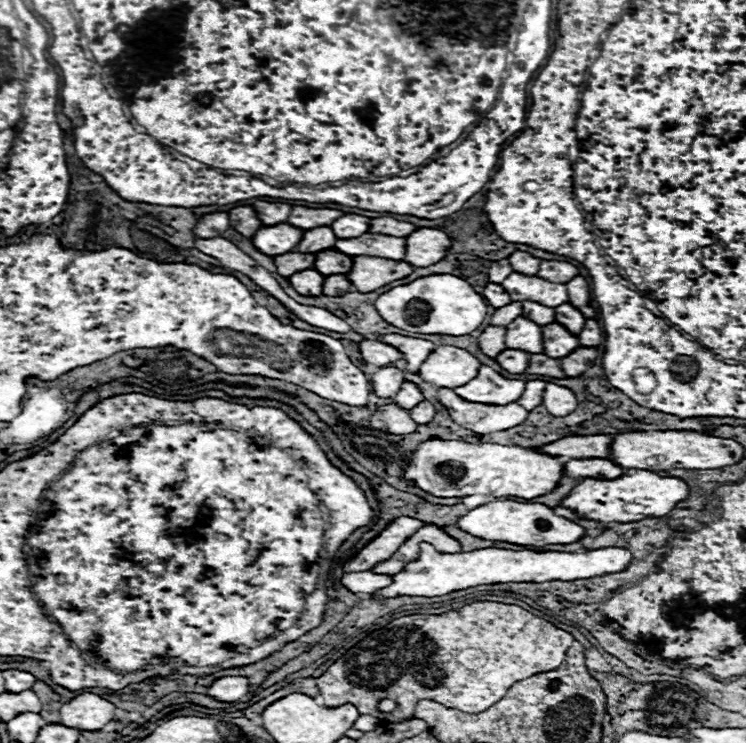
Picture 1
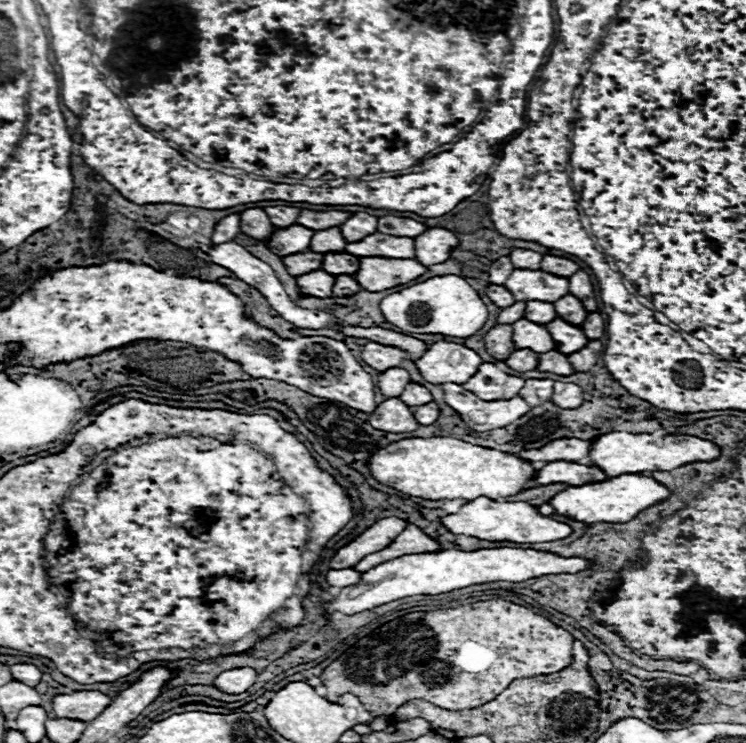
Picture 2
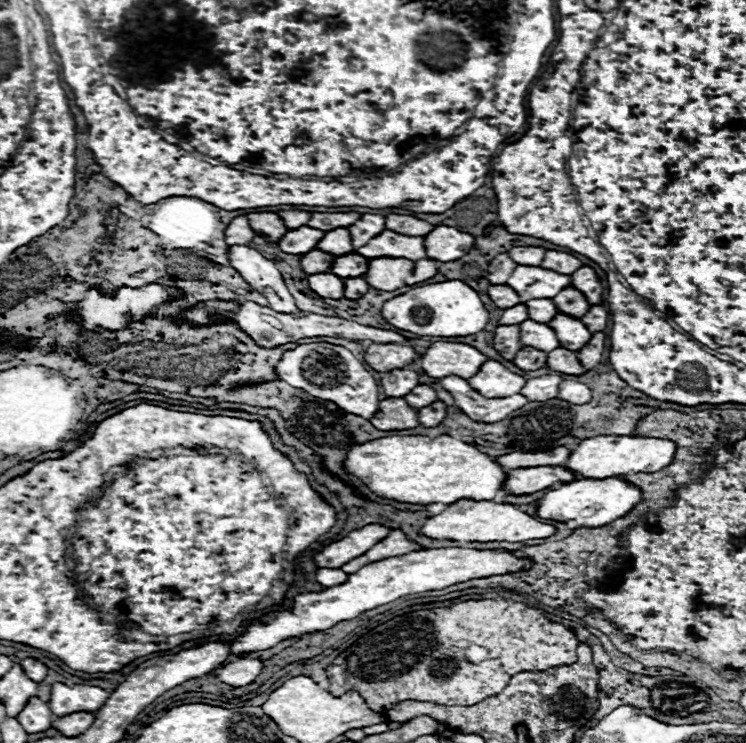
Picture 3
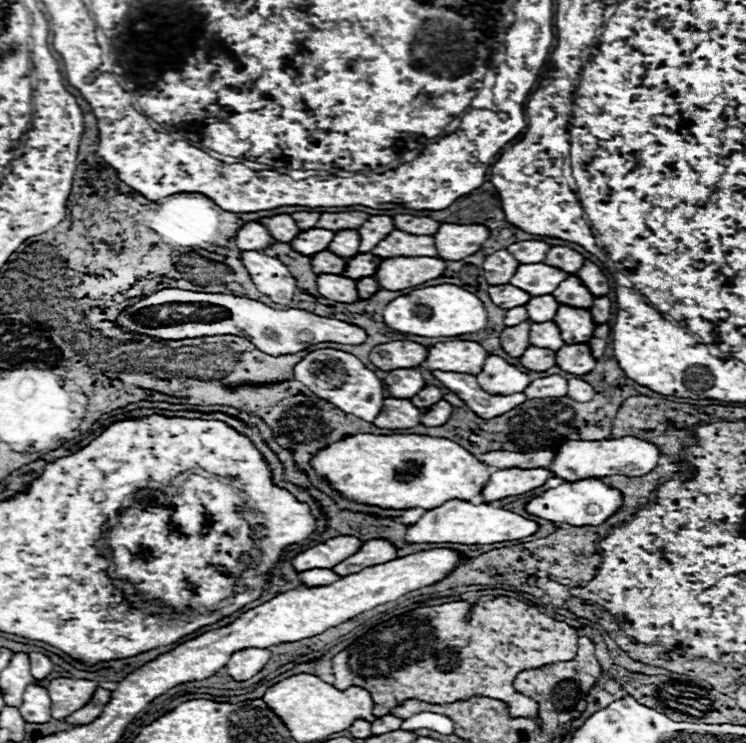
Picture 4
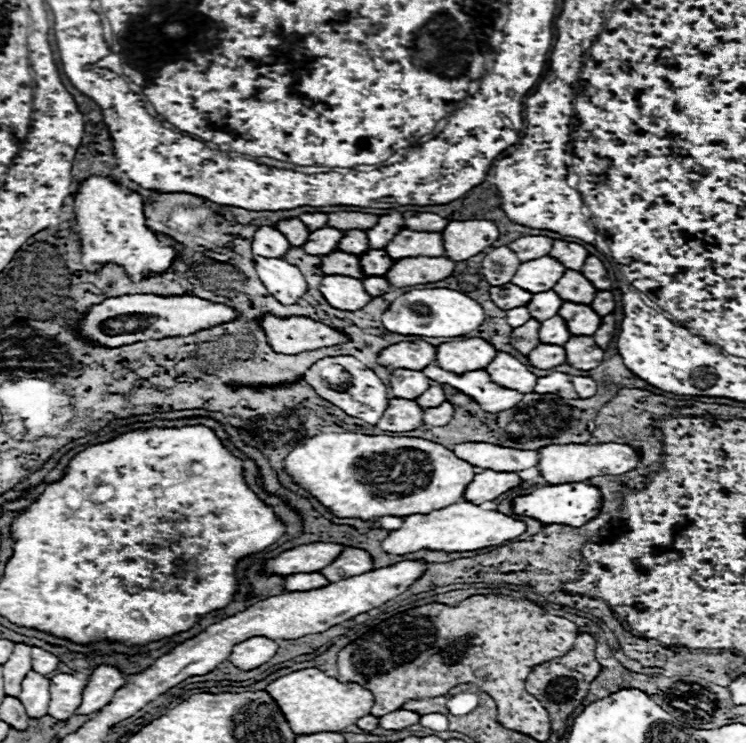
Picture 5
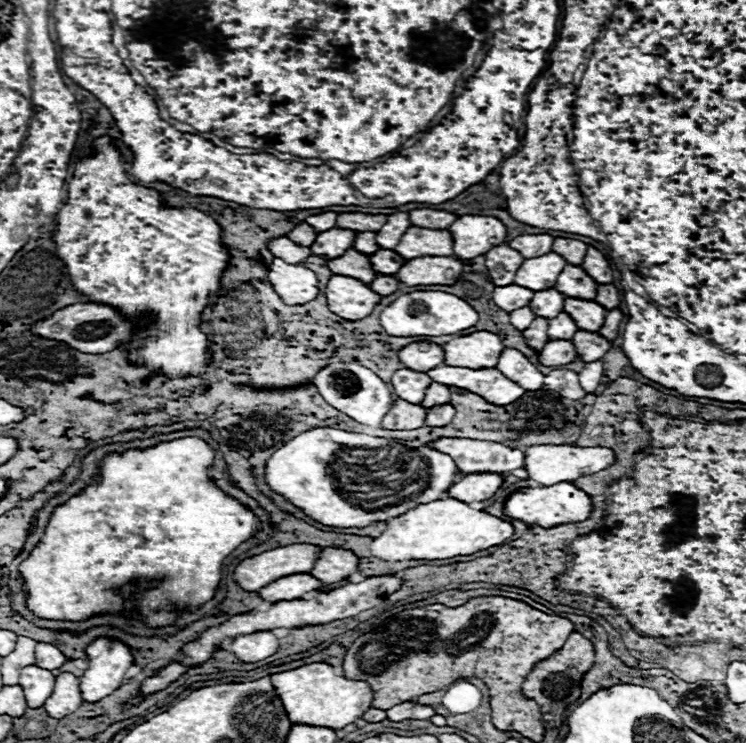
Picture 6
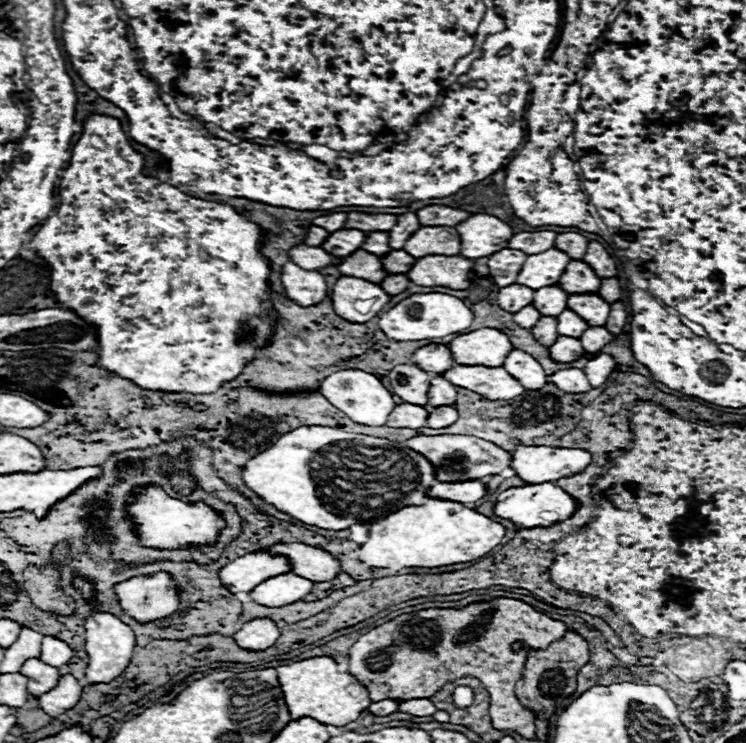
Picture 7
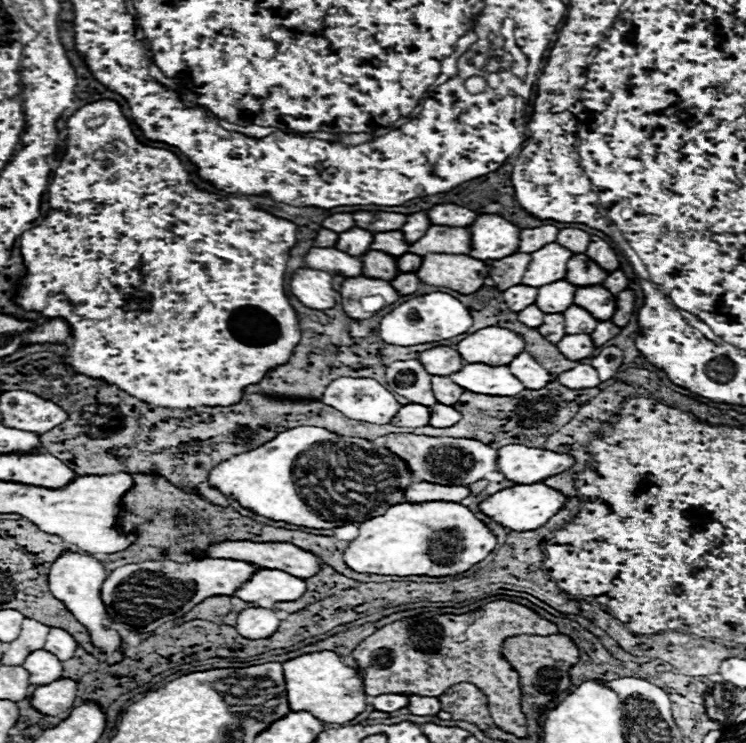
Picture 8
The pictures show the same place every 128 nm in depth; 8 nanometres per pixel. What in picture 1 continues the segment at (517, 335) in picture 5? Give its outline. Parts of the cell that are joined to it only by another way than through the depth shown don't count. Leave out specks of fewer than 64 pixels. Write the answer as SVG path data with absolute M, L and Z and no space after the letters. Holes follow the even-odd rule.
M488 326L480 338L478 338L478 344L480 344L480 350L494 358L498 356L502 350L506 350L506 328L504 326Z

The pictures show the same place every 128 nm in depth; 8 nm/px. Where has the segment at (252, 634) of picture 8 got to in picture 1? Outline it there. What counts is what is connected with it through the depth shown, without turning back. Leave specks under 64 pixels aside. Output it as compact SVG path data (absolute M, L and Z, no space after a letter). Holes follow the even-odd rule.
M226 676L226 678L218 678L210 686L208 694L214 696L216 700L222 700L222 702L236 702L248 690L250 690L250 682L246 676Z

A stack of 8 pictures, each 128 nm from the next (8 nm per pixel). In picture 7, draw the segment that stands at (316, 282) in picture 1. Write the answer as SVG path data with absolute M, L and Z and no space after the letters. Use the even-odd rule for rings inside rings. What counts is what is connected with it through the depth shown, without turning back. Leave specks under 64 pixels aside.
M340 276L336 280L330 298L332 298L332 304L334 304L334 312L338 316L342 316L348 322L360 322L360 324L374 318L390 302L390 296L382 290L380 284L366 282L362 278L350 280L350 276ZM356 300L374 300L374 306L368 314L360 314L354 308Z

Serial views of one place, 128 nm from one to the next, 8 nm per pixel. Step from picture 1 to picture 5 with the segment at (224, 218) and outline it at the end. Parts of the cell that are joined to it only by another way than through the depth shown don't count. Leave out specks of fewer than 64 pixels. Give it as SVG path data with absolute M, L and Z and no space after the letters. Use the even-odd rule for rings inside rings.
M258 228L252 242L252 252L266 258L284 258L290 248L292 244L276 228Z

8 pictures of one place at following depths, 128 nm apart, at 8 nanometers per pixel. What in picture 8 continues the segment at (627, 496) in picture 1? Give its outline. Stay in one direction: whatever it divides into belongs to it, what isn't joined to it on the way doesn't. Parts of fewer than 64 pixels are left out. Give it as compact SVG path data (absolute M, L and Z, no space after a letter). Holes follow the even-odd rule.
M514 484L512 488L504 488L492 496L486 496L478 504L478 508L482 514L486 514L494 522L502 524L504 528L510 528L516 532L526 532L526 530L536 530L536 528L544 526L564 504L566 504L566 498L560 492L556 492L544 484Z

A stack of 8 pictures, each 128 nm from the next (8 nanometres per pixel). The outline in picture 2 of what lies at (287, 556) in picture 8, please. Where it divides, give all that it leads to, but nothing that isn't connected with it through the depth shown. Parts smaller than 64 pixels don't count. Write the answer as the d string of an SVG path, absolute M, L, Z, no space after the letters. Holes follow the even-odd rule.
M408 524L396 538L390 546L386 546L384 550L380 552L374 552L366 558L362 558L354 570L358 572L366 572L382 562L388 562L388 560L394 560L394 558L400 558L404 554L418 554L418 552L436 552L438 550L438 542L432 540L430 536L426 536L420 528L414 528L412 524Z

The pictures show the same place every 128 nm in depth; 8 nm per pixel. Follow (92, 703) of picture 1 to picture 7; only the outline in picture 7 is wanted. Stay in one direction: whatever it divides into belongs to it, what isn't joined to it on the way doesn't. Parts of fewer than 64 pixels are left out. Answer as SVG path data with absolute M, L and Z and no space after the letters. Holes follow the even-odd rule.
M64 674L64 676L60 676L58 684L50 692L38 696L38 706L48 716L56 718L56 716L64 714L66 710L74 708L80 700L80 694L82 694L80 680L76 680L72 674Z

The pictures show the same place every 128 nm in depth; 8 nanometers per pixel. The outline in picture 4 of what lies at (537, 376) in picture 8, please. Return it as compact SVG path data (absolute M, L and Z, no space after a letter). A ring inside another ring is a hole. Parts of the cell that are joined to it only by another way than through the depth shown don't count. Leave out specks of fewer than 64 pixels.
M490 354L484 362L482 372L476 376L478 384L490 394L510 394L524 392L530 384L530 376L520 372L516 366L508 364L504 358Z

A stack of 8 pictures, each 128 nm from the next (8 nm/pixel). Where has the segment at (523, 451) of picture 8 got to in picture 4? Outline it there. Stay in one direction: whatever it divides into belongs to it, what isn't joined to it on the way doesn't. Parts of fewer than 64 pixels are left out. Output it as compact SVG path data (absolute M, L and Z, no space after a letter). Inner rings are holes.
M624 436L624 438L614 438L614 440L572 440L562 444L554 452L554 466L550 466L550 472L554 472L556 478L576 482L576 480L586 480L586 478L604 478L604 476L644 476L654 470L658 462L658 448L646 440Z

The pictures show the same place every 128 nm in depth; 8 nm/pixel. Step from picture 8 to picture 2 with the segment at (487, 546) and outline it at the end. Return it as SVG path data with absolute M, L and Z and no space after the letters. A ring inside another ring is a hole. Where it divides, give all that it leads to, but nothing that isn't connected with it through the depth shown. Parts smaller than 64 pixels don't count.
M476 498L464 504L456 514L448 514L442 518L442 524L454 532L456 536L478 536L488 542L552 542L566 538L572 530L568 524L550 520L534 510L534 506L526 502L496 502L490 498Z

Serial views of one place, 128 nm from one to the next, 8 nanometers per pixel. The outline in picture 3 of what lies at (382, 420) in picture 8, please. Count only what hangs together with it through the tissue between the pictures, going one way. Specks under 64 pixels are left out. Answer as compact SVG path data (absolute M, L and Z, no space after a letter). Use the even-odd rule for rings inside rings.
M326 342L298 346L294 350L284 352L282 360L276 366L276 372L278 372L278 380L284 380L294 388L302 388L316 398L330 400L348 414L356 414L370 420L374 412L378 412L380 400L378 400L376 380L364 368L364 364L358 362L354 354L344 346L326 344Z

